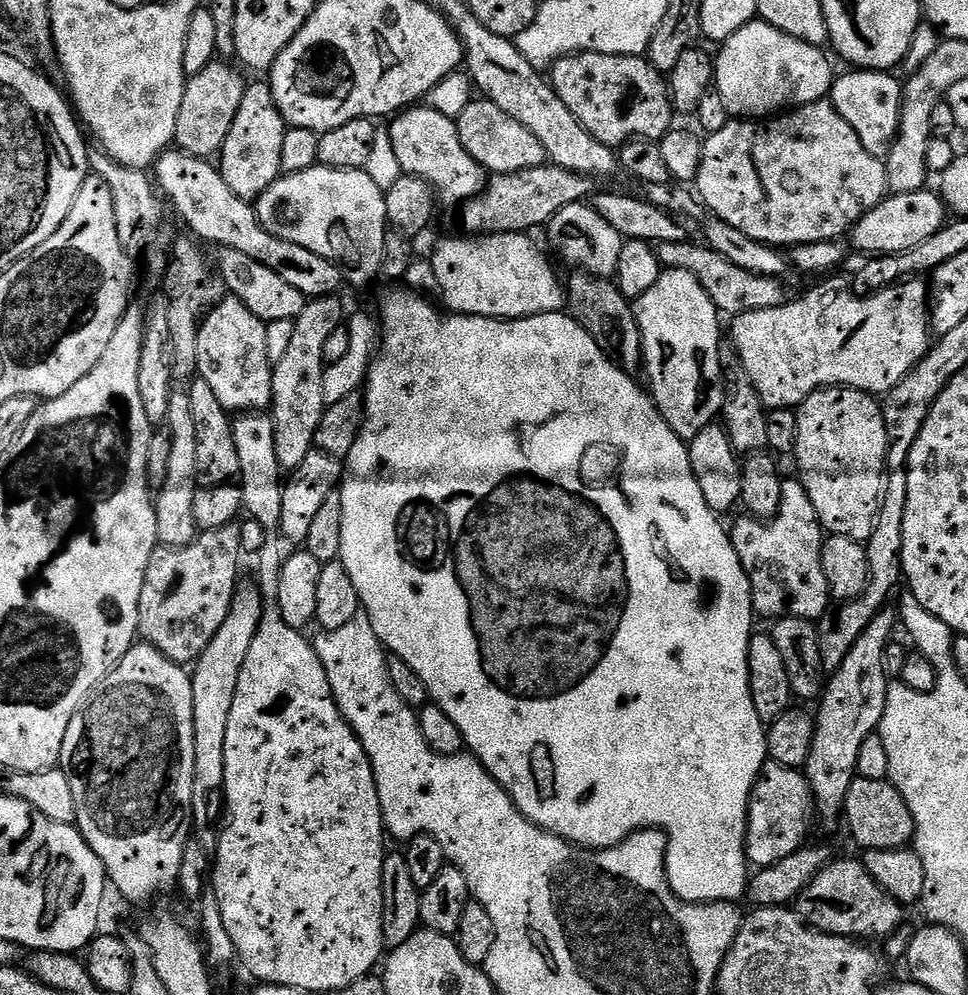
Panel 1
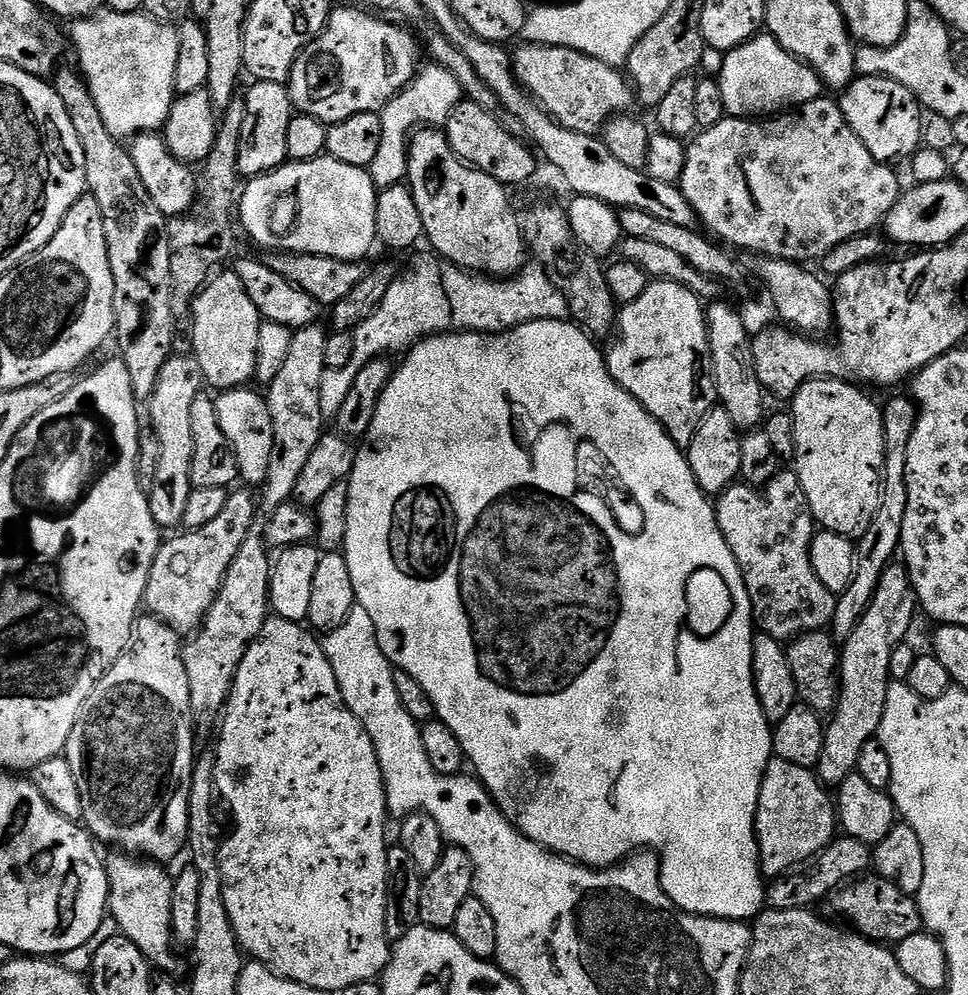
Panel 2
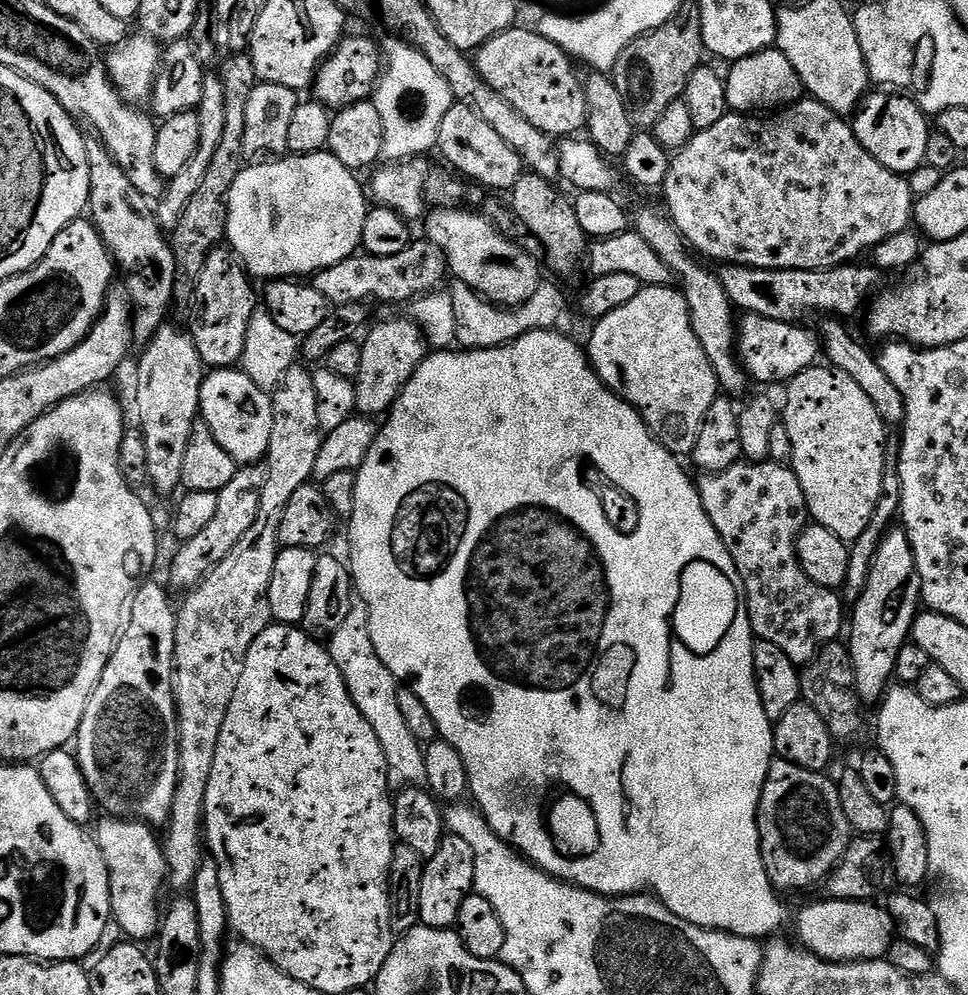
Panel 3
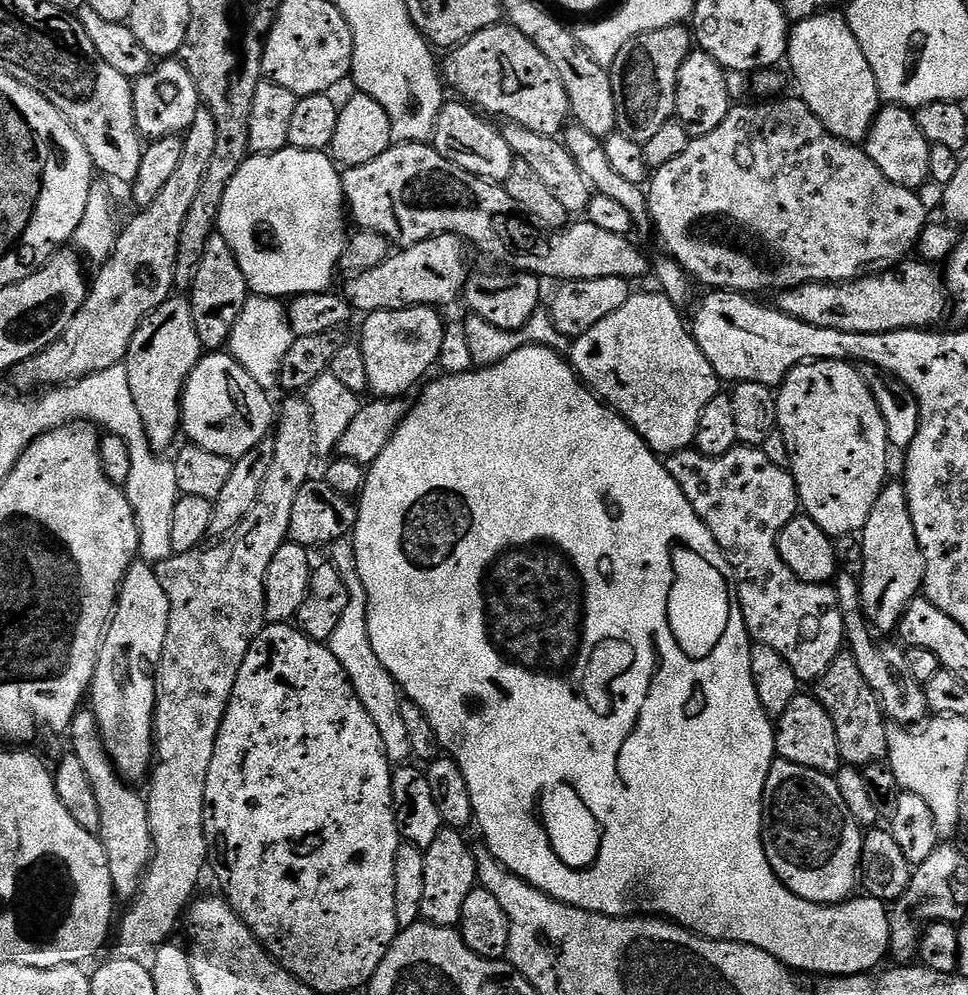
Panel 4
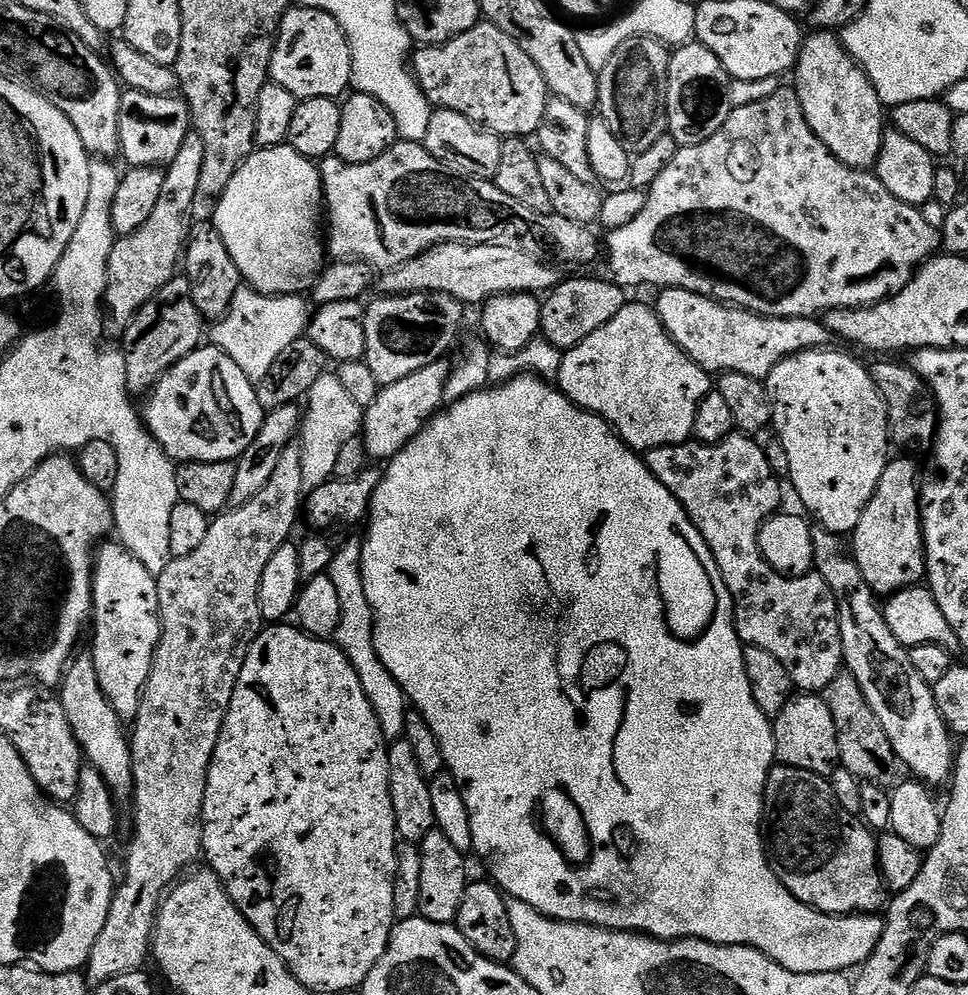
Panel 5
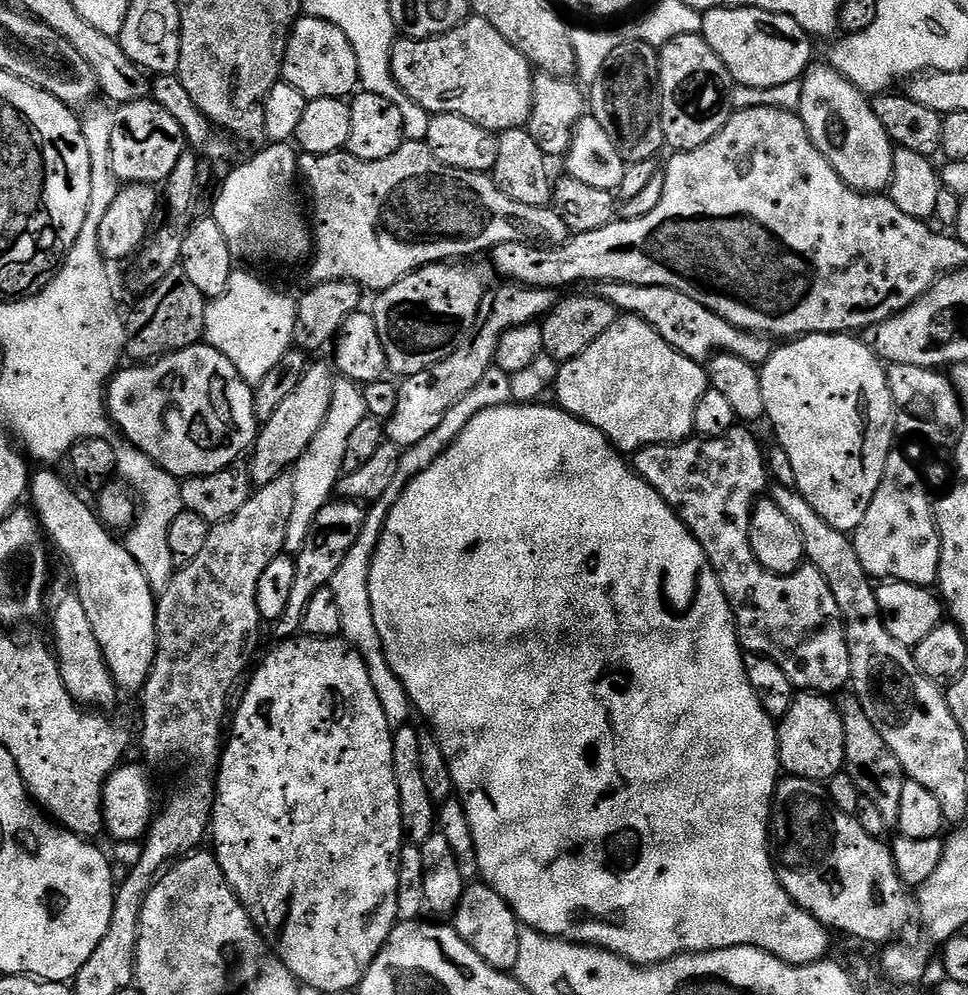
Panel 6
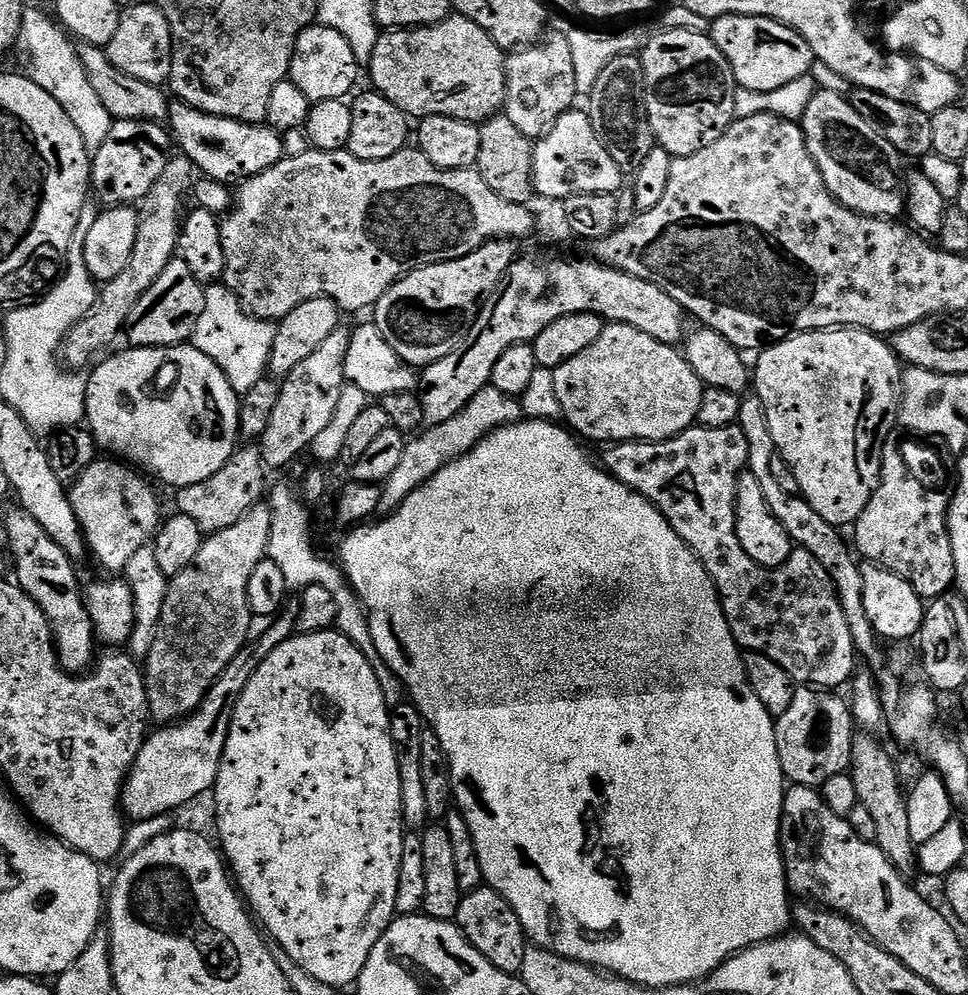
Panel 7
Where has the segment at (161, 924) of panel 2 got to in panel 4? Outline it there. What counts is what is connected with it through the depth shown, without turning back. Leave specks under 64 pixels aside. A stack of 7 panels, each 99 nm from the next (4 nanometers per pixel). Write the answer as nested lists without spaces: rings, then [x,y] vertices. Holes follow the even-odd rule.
[[[90,710],[77,712],[72,719],[70,737],[72,736],[71,755],[82,762],[82,770],[86,770],[86,778],[90,778],[90,790],[94,790],[94,799],[100,811],[100,831],[98,839],[104,845],[106,862],[110,866],[110,882],[112,891],[124,902],[131,901],[140,891],[140,883],[144,881],[144,872],[152,861],[152,835],[150,834],[150,818],[148,802],[143,795],[135,792],[133,785],[126,782],[116,772],[112,759],[106,754],[104,743],[98,730],[95,714]]]

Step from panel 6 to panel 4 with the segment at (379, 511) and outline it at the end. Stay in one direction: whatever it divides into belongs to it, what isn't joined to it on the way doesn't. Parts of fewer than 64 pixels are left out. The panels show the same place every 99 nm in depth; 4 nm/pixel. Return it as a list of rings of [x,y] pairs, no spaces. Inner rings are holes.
[[[351,539],[336,540],[330,545],[330,563],[336,567],[338,574],[342,574],[342,582],[346,582],[346,614],[338,622],[334,634],[326,642],[328,648],[342,662],[342,666],[348,675],[348,681],[354,686],[354,694],[358,694],[358,702],[366,706],[366,714],[378,726],[378,734],[382,734],[384,749],[388,755],[388,762],[393,766],[404,766],[413,759],[410,750],[410,738],[406,738],[406,725],[402,722],[402,710],[400,701],[402,693],[394,682],[390,670],[378,662],[378,654],[374,654],[374,646],[370,646],[370,630],[368,629],[368,599],[366,598],[366,586],[362,586],[362,578],[358,574],[358,562],[356,551]]]

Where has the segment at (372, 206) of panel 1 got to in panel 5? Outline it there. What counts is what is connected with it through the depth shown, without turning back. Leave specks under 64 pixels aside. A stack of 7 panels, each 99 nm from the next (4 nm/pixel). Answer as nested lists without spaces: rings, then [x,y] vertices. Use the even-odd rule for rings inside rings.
[[[285,142],[273,148],[260,148],[253,152],[250,159],[240,167],[238,174],[234,174],[234,178],[230,178],[230,186],[226,186],[226,190],[216,207],[214,223],[222,242],[226,242],[226,250],[230,250],[230,258],[234,258],[234,266],[238,266],[241,281],[247,287],[267,296],[298,296],[315,288],[316,281],[320,279],[320,274],[326,267],[326,232],[322,227],[325,216],[324,183],[320,177],[317,161],[308,160],[302,154],[298,154],[298,150],[294,150]]]

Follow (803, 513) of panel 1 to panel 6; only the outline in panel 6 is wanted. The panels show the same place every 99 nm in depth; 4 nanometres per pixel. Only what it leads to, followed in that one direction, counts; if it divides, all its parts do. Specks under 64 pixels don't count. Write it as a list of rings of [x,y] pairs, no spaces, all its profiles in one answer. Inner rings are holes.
[[[747,427],[731,428],[726,434],[709,440],[689,438],[678,444],[647,444],[637,450],[630,463],[636,469],[636,475],[658,490],[660,497],[676,511],[690,534],[694,534],[698,546],[706,550],[706,558],[714,574],[718,574],[718,582],[728,599],[741,649],[778,662],[797,690],[817,694],[839,693],[849,687],[852,678],[850,650],[844,641],[844,619],[840,616],[838,602],[834,602],[834,594],[830,594],[826,578],[822,578],[814,564],[805,563],[798,571],[783,576],[766,570],[766,566],[754,558],[754,550],[748,541],[750,518],[756,501],[761,499],[763,492],[760,491],[769,487],[770,477],[765,449],[760,449],[755,434],[744,428]]]

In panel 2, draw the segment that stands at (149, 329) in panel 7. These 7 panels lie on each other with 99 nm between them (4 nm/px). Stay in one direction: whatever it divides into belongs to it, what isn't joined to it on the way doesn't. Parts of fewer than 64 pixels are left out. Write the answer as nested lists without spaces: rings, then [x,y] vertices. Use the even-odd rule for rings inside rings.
[[[174,354],[162,366],[162,374],[158,374],[158,386],[154,386],[152,399],[147,401],[146,416],[150,426],[160,443],[158,470],[154,474],[154,486],[150,486],[148,505],[150,514],[154,514],[154,522],[161,530],[179,529],[186,518],[186,501],[192,493],[190,478],[190,462],[194,462],[194,434],[190,409],[194,398],[205,387],[204,375],[198,362],[191,355]]]

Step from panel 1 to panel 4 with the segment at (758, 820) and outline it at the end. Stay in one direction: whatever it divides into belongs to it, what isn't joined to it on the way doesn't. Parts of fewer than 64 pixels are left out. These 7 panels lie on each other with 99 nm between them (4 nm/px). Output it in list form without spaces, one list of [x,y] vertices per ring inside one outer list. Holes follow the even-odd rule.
[[[779,758],[773,760],[766,778],[760,837],[774,874],[798,898],[822,905],[843,904],[855,893],[852,891],[857,891],[860,865],[865,859],[862,854],[864,832],[850,810],[846,810],[846,802],[842,802],[842,794],[829,773],[810,770],[806,766],[794,766],[794,762]]]

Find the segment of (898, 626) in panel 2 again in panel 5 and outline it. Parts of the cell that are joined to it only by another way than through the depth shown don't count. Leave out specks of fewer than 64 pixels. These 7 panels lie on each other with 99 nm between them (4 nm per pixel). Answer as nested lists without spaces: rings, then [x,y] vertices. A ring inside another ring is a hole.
[[[904,458],[908,460],[889,459],[886,470],[882,470],[882,478],[878,478],[878,486],[874,490],[874,494],[870,498],[870,502],[866,506],[866,510],[862,510],[862,518],[858,522],[856,531],[850,536],[850,551],[858,562],[858,570],[862,570],[862,575],[866,578],[866,582],[870,582],[870,586],[876,591],[877,597],[887,598],[893,596],[896,592],[901,592],[903,588],[910,588],[919,585],[925,579],[926,569],[924,567],[924,531],[920,525],[920,484],[918,476],[916,480],[916,464],[915,459]]]

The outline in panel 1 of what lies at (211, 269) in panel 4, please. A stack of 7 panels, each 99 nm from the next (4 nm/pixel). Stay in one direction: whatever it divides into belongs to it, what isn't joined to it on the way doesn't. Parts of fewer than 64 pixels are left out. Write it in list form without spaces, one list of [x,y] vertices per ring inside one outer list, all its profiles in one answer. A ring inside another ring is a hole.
[[[229,295],[217,308],[212,308],[204,317],[198,330],[199,379],[206,381],[218,397],[218,402],[230,414],[260,414],[272,406],[272,369],[274,361],[266,350],[267,323],[255,316],[236,296]]]

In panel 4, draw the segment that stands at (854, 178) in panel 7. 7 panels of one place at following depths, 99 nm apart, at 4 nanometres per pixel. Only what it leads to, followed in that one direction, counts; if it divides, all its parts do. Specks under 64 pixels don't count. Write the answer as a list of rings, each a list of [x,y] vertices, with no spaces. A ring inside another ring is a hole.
[[[843,11],[820,12],[814,18],[792,24],[786,64],[792,67],[799,99],[810,106],[824,129],[847,144],[859,145],[867,140],[882,101],[874,70],[870,70],[870,62],[866,62],[866,54],[862,54],[862,46],[858,46],[858,38],[854,38]]]

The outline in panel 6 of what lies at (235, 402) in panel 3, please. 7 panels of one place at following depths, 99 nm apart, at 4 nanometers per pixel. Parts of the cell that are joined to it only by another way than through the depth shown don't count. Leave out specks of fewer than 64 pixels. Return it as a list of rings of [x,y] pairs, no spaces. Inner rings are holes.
[[[207,342],[169,352],[147,366],[128,367],[132,368],[121,367],[108,381],[108,415],[118,432],[120,428],[119,435],[123,439],[142,450],[142,454],[149,456],[171,476],[187,478],[221,472],[223,468],[235,465],[236,459],[240,455],[243,457],[256,443],[258,421],[252,401],[252,388],[241,378],[238,370],[234,370],[230,358],[218,354],[218,350],[211,348]]]

